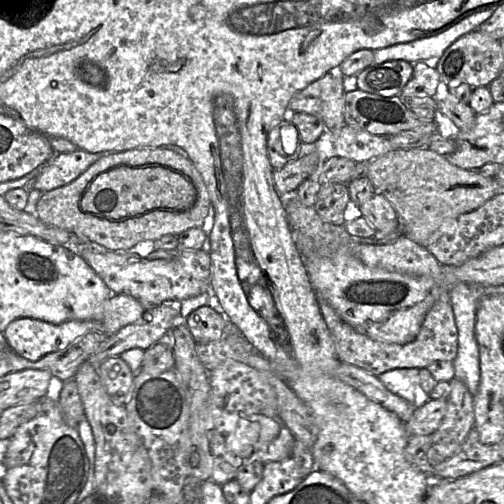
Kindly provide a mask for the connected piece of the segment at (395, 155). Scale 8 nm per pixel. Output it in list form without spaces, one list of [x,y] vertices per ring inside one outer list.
[[[428,147],[394,149],[381,155],[369,162],[366,176],[374,187],[374,193],[384,196],[393,206],[403,235],[425,248],[431,235],[445,220],[479,208],[502,191],[495,177],[485,177],[475,171],[459,168],[451,164],[446,156]]]

